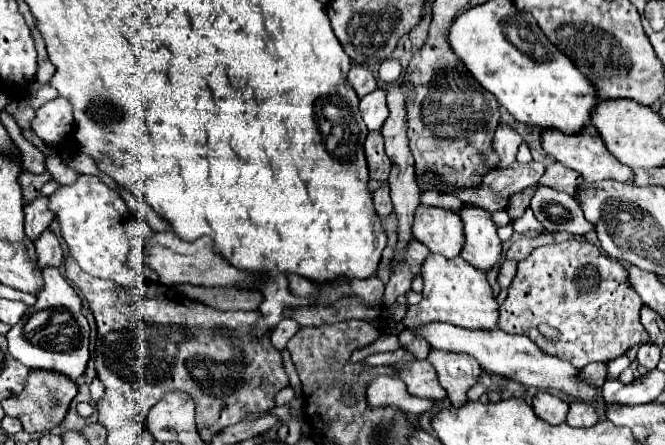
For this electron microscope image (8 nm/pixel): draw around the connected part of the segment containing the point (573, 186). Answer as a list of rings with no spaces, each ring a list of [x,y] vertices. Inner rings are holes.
[[[558,162],[548,166],[546,174],[540,178],[542,186],[550,186],[554,190],[562,190],[562,192],[572,194],[572,196],[576,196],[576,192],[582,186],[582,182],[584,180],[582,180],[582,176],[578,172],[566,168],[566,166],[558,164]]]

